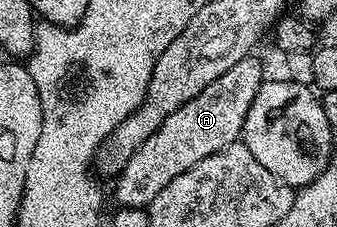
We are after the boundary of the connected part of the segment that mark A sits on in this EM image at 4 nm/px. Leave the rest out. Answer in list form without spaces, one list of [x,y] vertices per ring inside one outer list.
[[[249,56],[240,60],[228,72],[208,84],[198,96],[193,96],[192,100],[168,116],[160,128],[140,145],[113,183],[114,198],[119,207],[146,208],[176,176],[188,172],[188,168],[200,164],[200,160],[220,153],[241,139],[248,108],[252,106],[252,100],[264,81],[262,66],[255,58]]]

